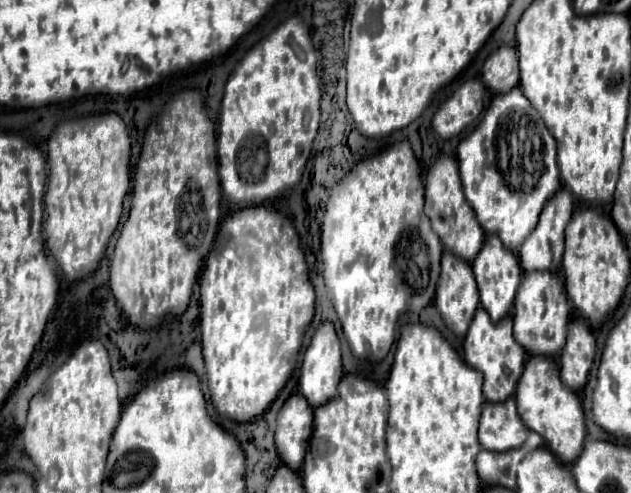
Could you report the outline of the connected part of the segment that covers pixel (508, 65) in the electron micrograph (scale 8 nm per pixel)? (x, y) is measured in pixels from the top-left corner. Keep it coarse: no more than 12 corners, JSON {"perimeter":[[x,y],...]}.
{"perimeter":[[501,45],[483,65],[483,83],[505,93],[519,83],[515,45]]}

